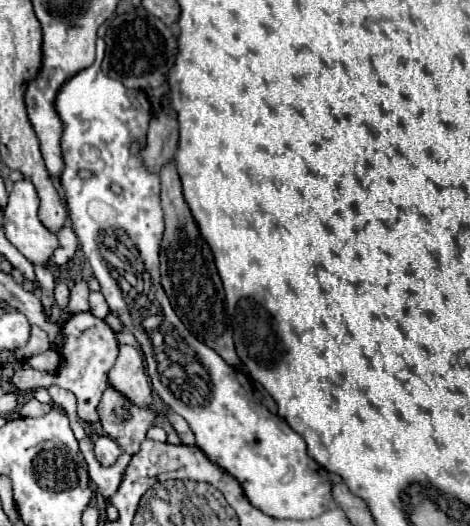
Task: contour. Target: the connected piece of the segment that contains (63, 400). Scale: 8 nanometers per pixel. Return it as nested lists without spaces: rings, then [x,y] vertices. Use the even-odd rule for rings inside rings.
[[[51,386],[48,389],[48,392],[52,402],[56,402],[66,410],[71,428],[76,439],[80,441],[81,439],[85,438],[86,432],[78,421],[79,417],[77,416],[76,411],[75,395],[63,388],[59,388],[58,386]]]

